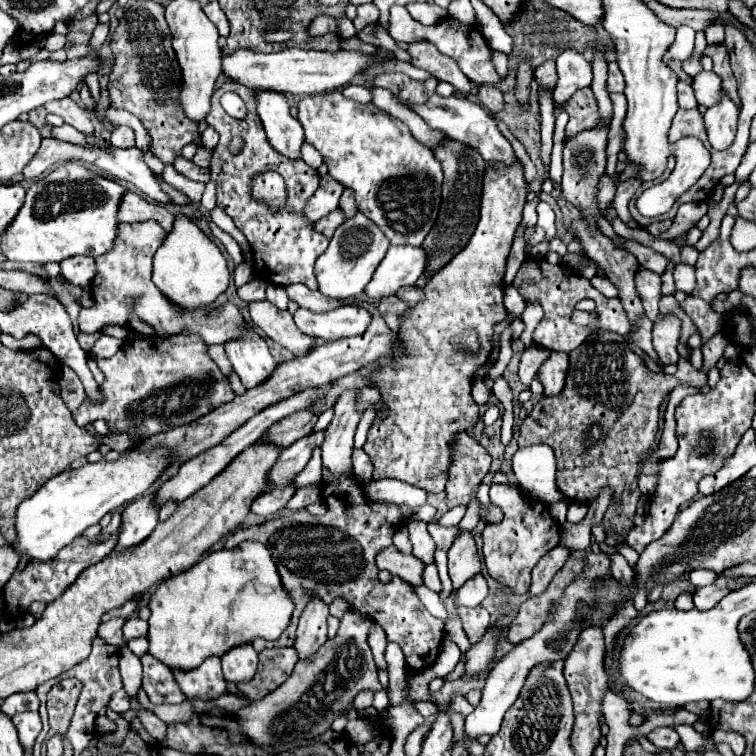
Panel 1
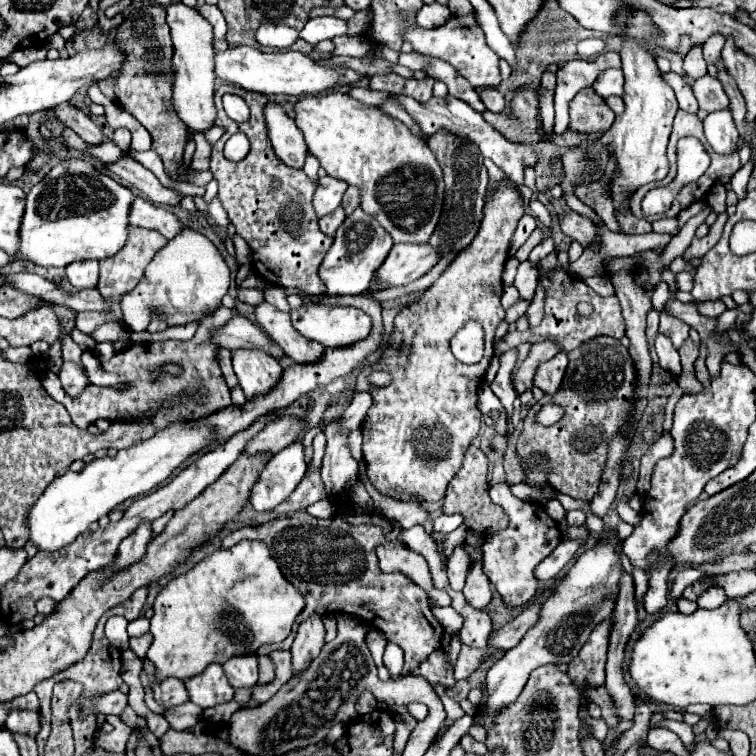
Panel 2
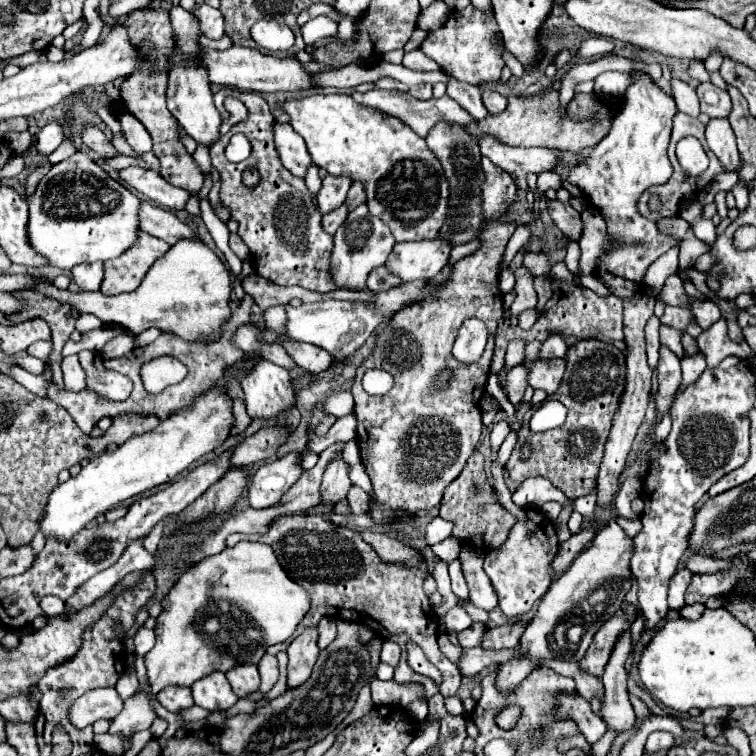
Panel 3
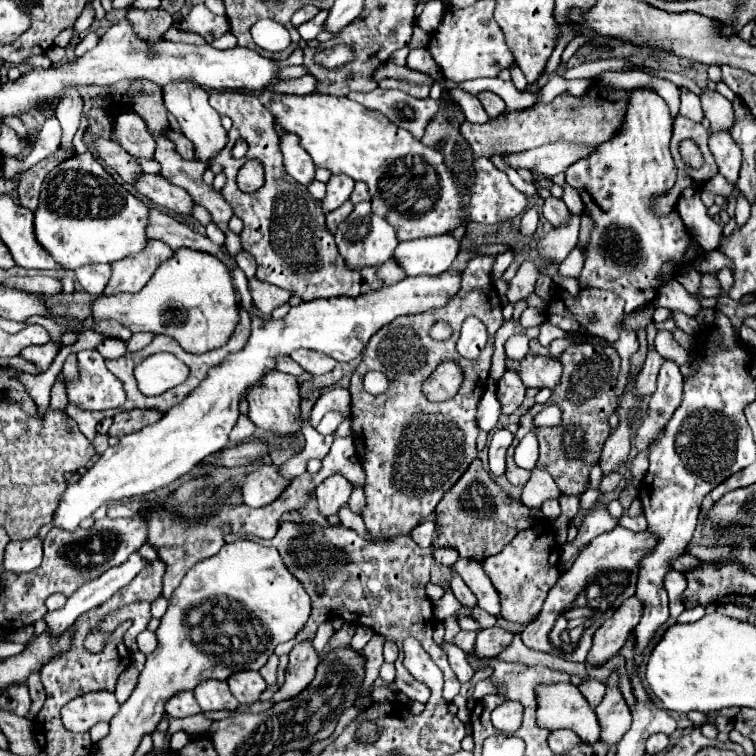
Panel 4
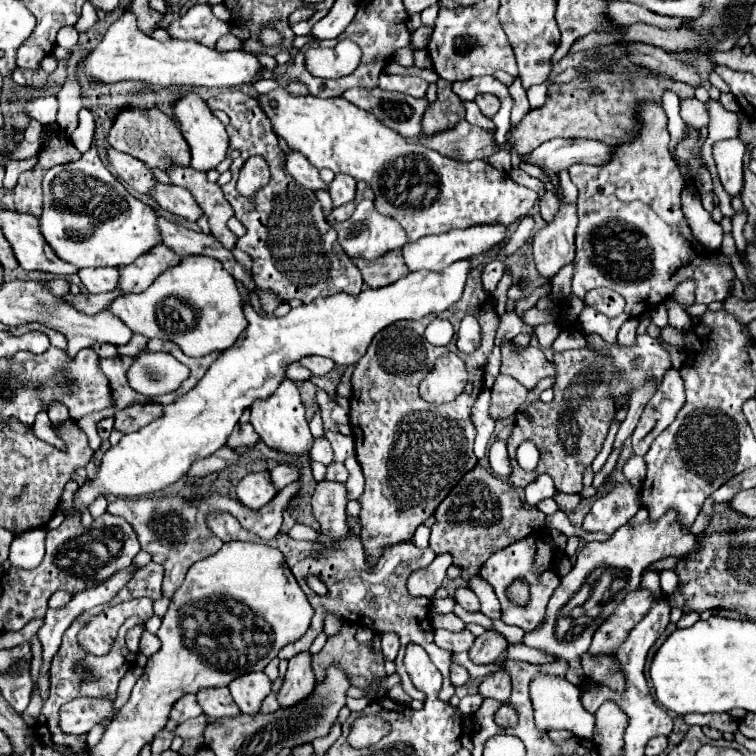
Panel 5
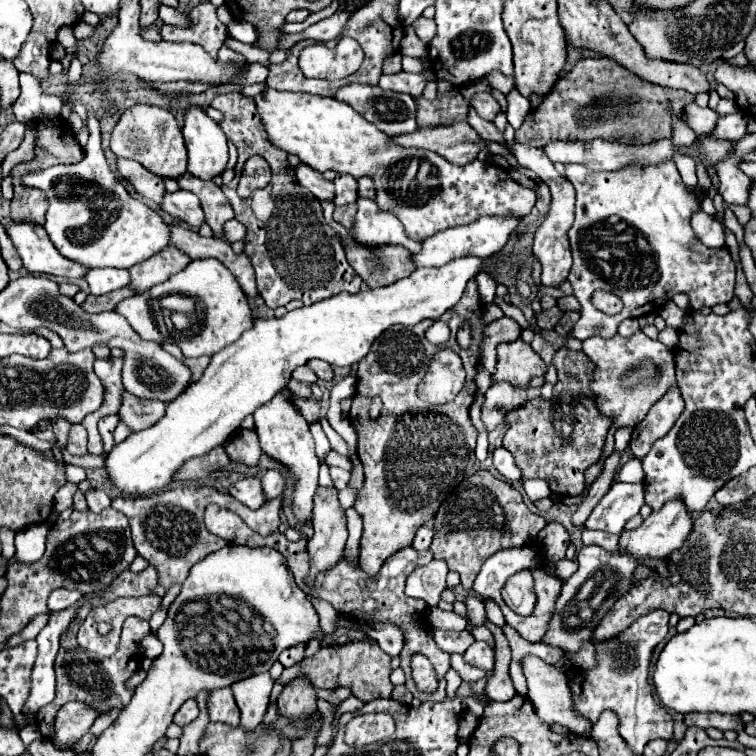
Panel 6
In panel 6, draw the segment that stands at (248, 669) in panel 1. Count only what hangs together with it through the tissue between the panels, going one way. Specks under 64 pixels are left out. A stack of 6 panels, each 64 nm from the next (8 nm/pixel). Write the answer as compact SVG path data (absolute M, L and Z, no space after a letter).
M256 674L232 684L236 704L242 712L240 724L246 732L254 732L254 728L258 728L258 724L264 720L272 686L274 680L270 674Z

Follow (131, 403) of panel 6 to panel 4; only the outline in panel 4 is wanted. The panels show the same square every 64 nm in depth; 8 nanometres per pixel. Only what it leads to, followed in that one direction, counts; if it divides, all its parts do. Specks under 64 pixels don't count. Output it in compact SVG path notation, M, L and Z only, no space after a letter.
M146 408L146 410L126 410L126 412L120 412L114 416L114 424L108 432L108 436L116 436L116 438L122 438L126 434L132 434L132 432L138 432L142 430L144 426L148 424L154 424L162 418L162 412L156 410L156 408Z

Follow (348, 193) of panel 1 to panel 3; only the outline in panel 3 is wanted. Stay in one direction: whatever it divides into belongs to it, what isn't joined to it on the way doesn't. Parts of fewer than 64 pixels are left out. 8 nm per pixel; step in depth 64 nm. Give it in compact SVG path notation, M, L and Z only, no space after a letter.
M354 182L350 186L350 192L348 192L348 198L346 198L346 206L350 210L354 210L358 204L364 204L366 202L366 192L364 192L364 186L360 182Z

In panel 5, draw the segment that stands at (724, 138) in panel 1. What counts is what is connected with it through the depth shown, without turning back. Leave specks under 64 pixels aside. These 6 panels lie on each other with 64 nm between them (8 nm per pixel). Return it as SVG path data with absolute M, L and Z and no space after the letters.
M722 140L714 144L714 160L718 166L718 176L730 198L740 196L744 188L744 154L748 144L742 140Z

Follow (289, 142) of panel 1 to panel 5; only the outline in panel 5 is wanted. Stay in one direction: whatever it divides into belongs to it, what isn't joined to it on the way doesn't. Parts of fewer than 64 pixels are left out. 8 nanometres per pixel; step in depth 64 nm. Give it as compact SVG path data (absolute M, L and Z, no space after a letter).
M290 150L288 154L288 160L286 160L286 170L292 174L292 178L302 184L304 188L312 190L312 192L318 192L318 190L328 190L328 184L320 178L318 170L308 162L304 160L304 156L300 152L294 152Z

